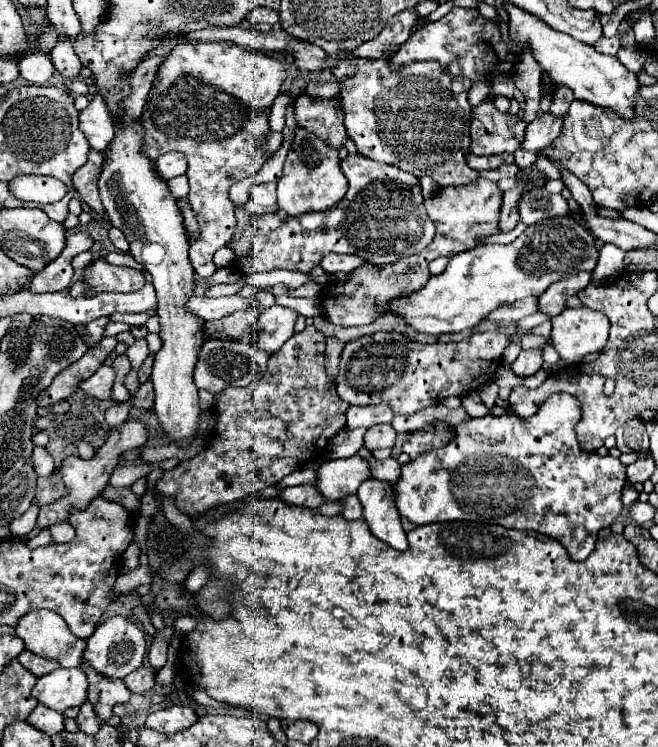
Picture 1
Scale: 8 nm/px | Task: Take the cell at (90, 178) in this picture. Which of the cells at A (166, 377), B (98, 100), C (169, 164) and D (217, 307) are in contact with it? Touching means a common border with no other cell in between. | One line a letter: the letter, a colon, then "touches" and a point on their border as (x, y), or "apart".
A: touches (99, 192)
B: touches (96, 149)
C: apart
D: apart

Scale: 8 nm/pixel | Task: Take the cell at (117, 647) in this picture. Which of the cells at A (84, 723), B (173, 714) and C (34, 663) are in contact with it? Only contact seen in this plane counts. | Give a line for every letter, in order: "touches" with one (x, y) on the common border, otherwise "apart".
A: apart
B: apart
C: apart

